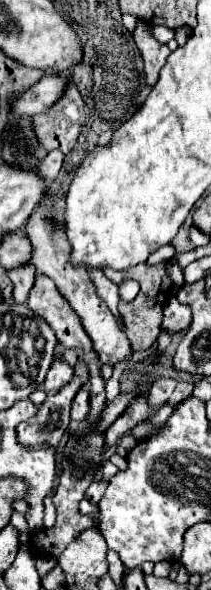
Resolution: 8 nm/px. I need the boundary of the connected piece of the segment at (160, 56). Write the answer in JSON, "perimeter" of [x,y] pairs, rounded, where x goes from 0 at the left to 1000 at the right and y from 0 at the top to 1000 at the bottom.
{"perimeter":[[[654,32],[654,42],[626,56],[645,80],[673,90],[682,100],[682,120],[692,120],[692,141],[730,144],[749,137],[749,124],[758,117],[787,110],[787,100],[806,93],[810,85],[791,75],[749,73],[720,56],[701,56],[701,39],[682,32]]]}

